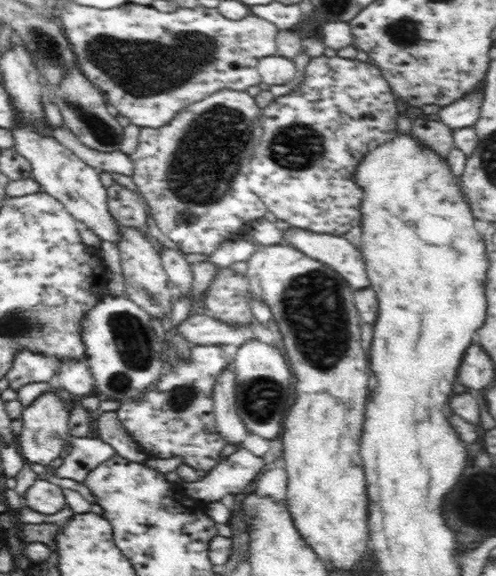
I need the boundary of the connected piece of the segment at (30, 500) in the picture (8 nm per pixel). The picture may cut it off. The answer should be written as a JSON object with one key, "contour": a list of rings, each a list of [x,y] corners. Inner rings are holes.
{"contour":[[[37,479],[28,488],[24,497],[26,497],[26,506],[46,515],[58,513],[64,509],[64,505],[67,505],[62,488],[51,479]]]}

